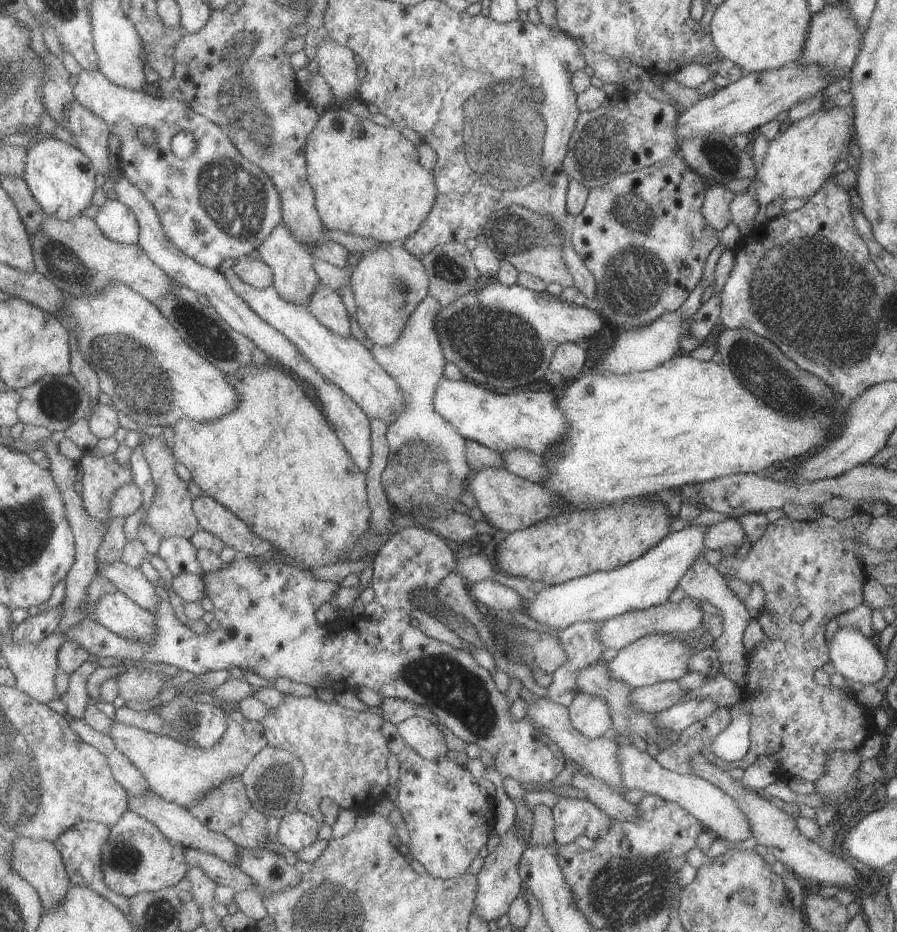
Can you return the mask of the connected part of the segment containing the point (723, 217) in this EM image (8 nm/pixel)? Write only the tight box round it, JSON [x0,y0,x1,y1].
[702,182,736,234]

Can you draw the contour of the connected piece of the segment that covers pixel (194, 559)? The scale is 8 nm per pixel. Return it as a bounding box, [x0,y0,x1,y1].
[156,538,206,577]

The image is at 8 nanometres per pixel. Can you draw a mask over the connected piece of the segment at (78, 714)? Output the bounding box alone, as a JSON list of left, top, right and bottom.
[61,662,96,719]

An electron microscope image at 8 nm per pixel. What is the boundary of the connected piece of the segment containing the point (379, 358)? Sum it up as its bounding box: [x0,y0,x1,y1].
[371,295,470,516]

